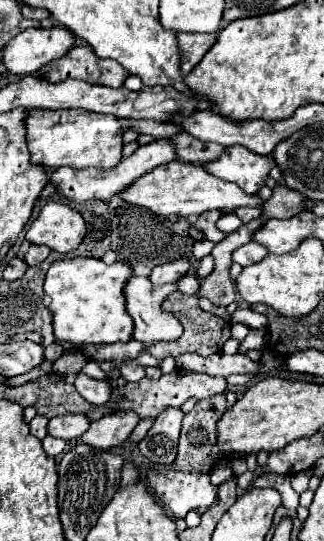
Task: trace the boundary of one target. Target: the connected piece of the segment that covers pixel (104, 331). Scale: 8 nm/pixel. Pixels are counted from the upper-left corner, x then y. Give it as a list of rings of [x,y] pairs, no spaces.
[[[73,257],[55,261],[43,289],[51,297],[49,311],[53,315],[53,335],[63,343],[127,343],[133,337],[133,321],[123,303],[123,281],[131,277],[127,263],[103,263],[93,257]]]

